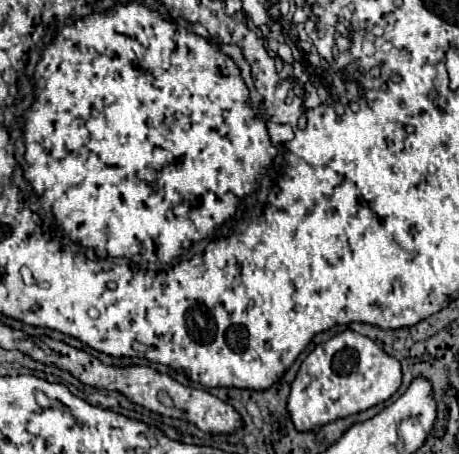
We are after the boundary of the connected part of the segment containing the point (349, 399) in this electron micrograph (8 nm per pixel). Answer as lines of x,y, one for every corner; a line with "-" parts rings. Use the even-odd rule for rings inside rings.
345,330
315,346
315,350
303,360
297,378
291,384
289,412
297,430
315,430
327,422
385,402
397,392
399,386
399,360
389,356
371,338

